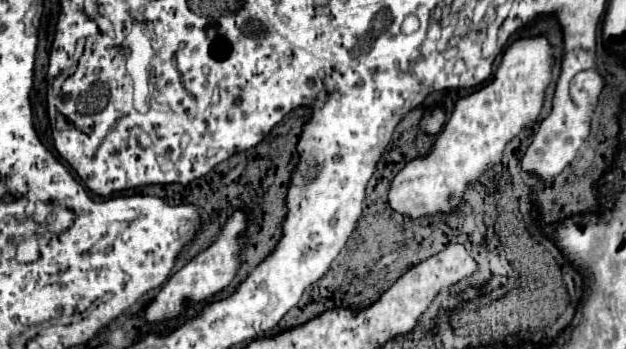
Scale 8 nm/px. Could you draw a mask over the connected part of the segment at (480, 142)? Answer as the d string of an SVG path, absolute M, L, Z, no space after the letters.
M544 35L514 41L506 49L494 81L456 101L454 113L438 135L430 155L410 161L396 173L388 191L390 207L410 217L454 211L454 203L462 201L462 193L468 185L478 181L486 167L500 163L508 141L538 119L544 89L552 73L552 61L552 47Z

